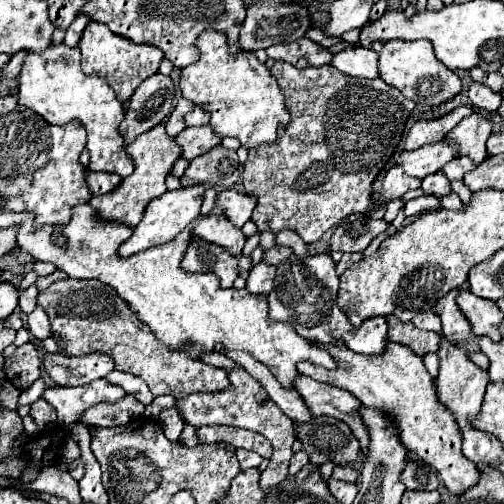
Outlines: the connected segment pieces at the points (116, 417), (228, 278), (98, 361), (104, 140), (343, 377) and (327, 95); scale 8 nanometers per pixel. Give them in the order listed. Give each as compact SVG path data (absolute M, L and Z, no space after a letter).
M126 395L124 399L116 401L116 403L98 403L90 409L86 409L86 413L82 413L80 423L84 425L98 425L98 427L116 427L116 425L124 425L132 419L138 419L144 415L144 405L134 397L134 395Z
M194 241L188 245L188 251L184 255L184 269L188 273L216 273L222 289L228 289L238 277L238 257L230 255L220 245Z
M46 353L44 367L58 385L78 387L88 385L94 379L106 377L110 371L114 371L114 359L106 353L90 353L84 357L64 357Z
M68 45L48 47L42 55L30 53L20 69L18 93L16 99L20 105L42 115L50 125L66 125L78 121L88 135L86 149L90 153L90 171L118 173L126 177L134 171L132 161L124 149L124 139L118 133L120 123L124 121L124 107L116 99L116 93L96 75L84 75L80 67L80 49Z
M310 341L310 343L326 349L334 357L336 369L328 371L324 367L318 367L306 361L306 363L298 363L298 373L312 377L316 381L346 389L354 397L358 397L366 407L382 409L390 417L394 417L394 423L398 425L404 447L410 453L418 455L432 469L436 469L444 485L448 487L448 491L460 495L478 483L478 469L460 451L462 437L460 437L458 425L452 413L444 405L438 405L438 395L434 393L434 381L428 375L420 357L416 357L408 347L392 341L386 343L386 353L380 353L378 357L358 355L334 343L330 345L324 345L318 341Z
M276 61L272 65L272 75L286 95L286 107L290 109L292 119L286 129L278 133L276 141L250 149L248 161L244 163L244 189L258 197L252 221L258 225L258 231L270 227L278 233L288 227L306 243L314 243L350 213L368 213L372 209L372 183L394 155L406 119L416 103L406 99L398 89L386 85L382 79L350 77L332 65L294 69L284 61Z

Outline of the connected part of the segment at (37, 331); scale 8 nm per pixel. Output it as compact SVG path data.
M36 307L36 309L28 315L28 329L30 329L30 333L32 333L36 339L40 339L40 341L52 337L52 333L50 333L50 323L48 323L48 315L44 313L42 307Z

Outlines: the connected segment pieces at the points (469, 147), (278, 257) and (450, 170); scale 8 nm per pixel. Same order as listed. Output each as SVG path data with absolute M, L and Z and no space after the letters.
M472 113L470 117L464 117L448 135L446 139L454 145L460 145L460 151L474 159L476 163L482 163L486 159L486 139L492 133L492 121L488 115Z
M276 245L276 247L272 247L270 251L264 251L262 261L268 263L268 265L280 265L280 263L286 261L290 255L292 255L292 249L290 249L290 247L280 247L280 245Z
M462 157L462 159L450 161L442 171L446 173L446 177L448 177L450 181L454 181L454 179L462 179L464 173L468 173L468 171L472 171L472 169L476 169L474 161L470 161L468 157Z

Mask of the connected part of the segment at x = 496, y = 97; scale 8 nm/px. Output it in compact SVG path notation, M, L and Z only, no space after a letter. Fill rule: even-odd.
M472 83L468 89L468 97L472 101L474 107L482 109L482 111L496 111L500 107L500 93L494 93L492 89L488 89L482 83Z

